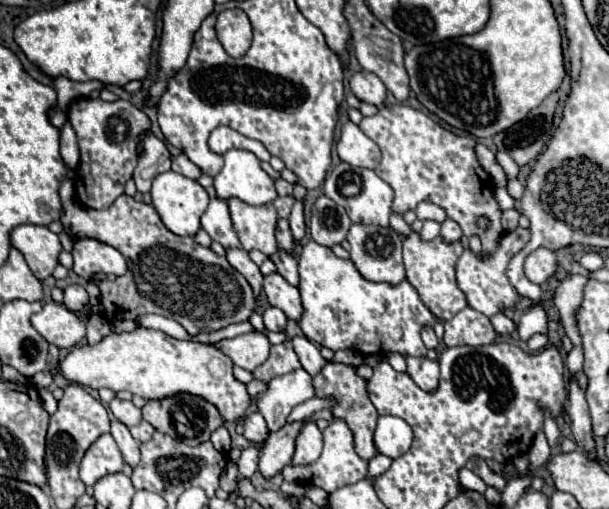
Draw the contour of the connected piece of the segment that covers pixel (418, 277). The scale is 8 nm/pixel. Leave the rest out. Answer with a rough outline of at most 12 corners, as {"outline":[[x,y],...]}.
{"outline":[[398,213],[406,279],[440,321],[468,307],[456,283],[462,241],[422,241]]}

